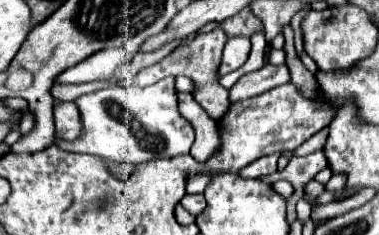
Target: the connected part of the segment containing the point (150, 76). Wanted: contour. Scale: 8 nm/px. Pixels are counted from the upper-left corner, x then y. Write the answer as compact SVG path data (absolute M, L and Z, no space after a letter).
M215 29L211 33L197 35L191 43L177 47L173 53L169 53L165 59L161 59L153 67L143 67L129 81L129 85L147 87L151 83L157 83L163 77L169 77L169 75L187 75L187 77L191 77L195 81L195 88L192 93L195 101L203 107L211 119L219 121L219 117L223 117L230 104L228 90L223 89L224 87L218 82L219 78L216 73L219 69L219 61L221 61L221 51L223 51L227 39L229 37L227 37L227 33L223 29Z

